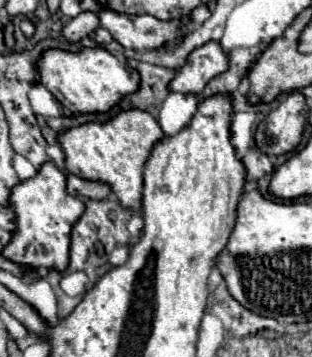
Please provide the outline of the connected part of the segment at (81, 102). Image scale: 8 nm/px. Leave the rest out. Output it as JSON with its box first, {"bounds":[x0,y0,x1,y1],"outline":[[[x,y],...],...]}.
{"bounds":[36,46,138,114],"outline":[[[102,46],[80,48],[78,52],[48,48],[36,60],[36,68],[40,74],[40,82],[60,100],[64,108],[76,114],[106,112],[116,106],[122,96],[132,94],[134,86],[138,86],[138,72]]]}

